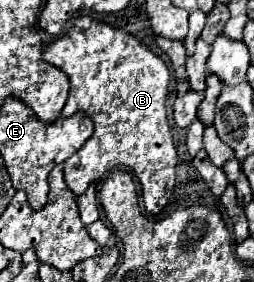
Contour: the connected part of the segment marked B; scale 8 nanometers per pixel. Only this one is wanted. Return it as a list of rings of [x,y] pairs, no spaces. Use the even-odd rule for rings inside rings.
[[[89,16],[75,20],[67,36],[57,38],[43,52],[43,60],[69,76],[71,92],[63,116],[85,112],[95,122],[93,136],[65,160],[65,182],[75,196],[85,194],[91,182],[105,172],[127,166],[141,182],[145,210],[159,214],[175,188],[177,150],[167,120],[165,100],[169,94],[169,68],[135,36],[125,34]]]

